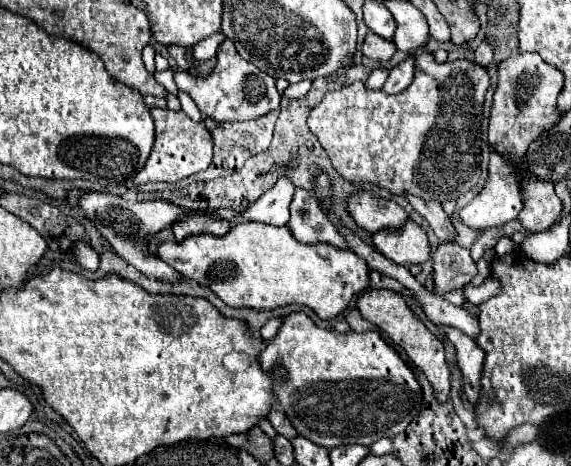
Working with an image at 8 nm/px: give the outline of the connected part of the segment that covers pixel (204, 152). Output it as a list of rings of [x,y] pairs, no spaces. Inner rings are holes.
[[[151,108],[151,116],[155,120],[155,144],[147,166],[143,166],[143,170],[135,176],[137,186],[145,182],[177,182],[205,170],[213,162],[213,138],[203,120],[193,122],[183,110],[173,112],[159,108]]]

